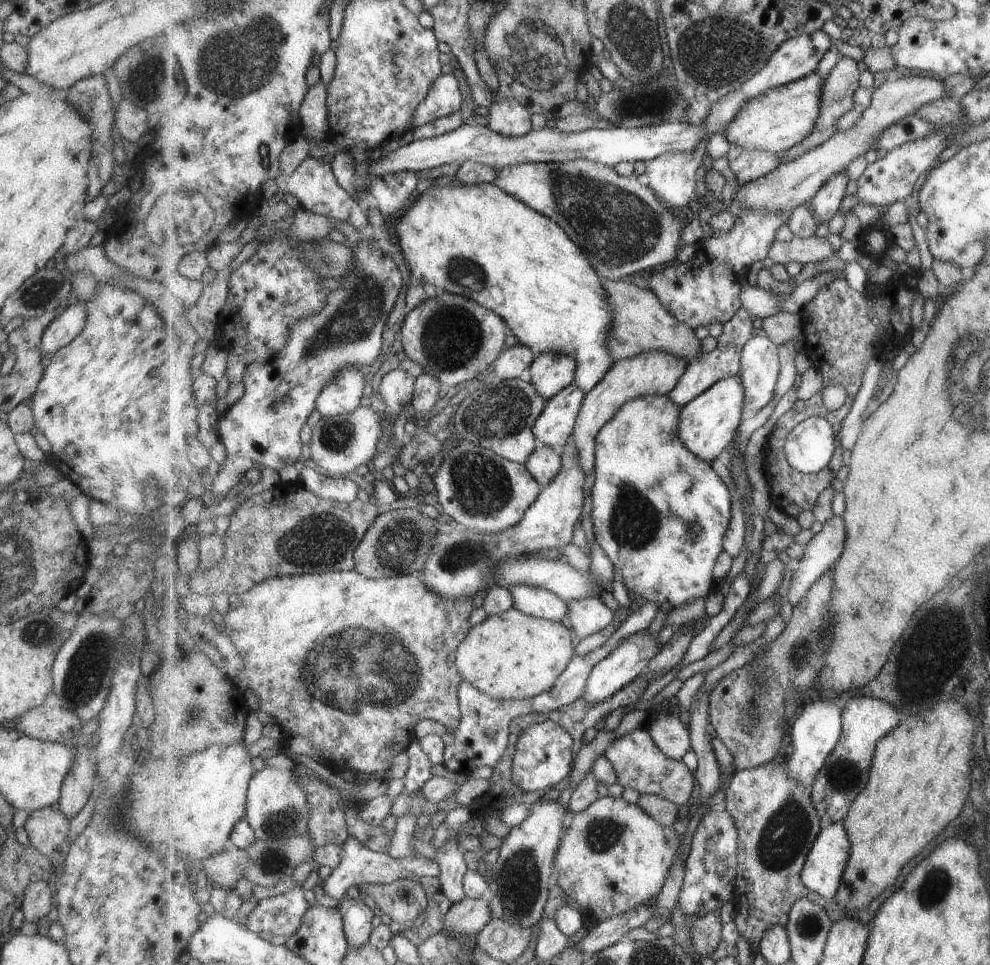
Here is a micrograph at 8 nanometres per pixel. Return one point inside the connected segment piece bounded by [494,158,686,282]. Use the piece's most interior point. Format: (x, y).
(589, 200)

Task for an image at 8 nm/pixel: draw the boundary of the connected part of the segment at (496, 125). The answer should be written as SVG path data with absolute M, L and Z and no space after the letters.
M501 100L490 107L488 127L503 136L525 136L534 129L532 112L518 100Z

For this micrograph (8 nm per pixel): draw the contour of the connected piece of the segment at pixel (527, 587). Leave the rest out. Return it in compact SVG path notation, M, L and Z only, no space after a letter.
M515 584L509 588L515 600L515 607L524 614L561 622L568 614L569 601L557 594L533 586L533 584Z

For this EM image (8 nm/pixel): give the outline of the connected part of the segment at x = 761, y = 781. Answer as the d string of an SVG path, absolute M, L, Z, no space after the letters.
M771 760L757 768L736 771L726 790L724 807L735 818L735 826L739 832L737 878L730 905L737 914L739 931L749 944L752 942L760 944L765 932L769 932L771 926L775 924L787 926L793 906L809 894L809 888L801 880L801 872L817 836L824 827L813 804L811 786L803 786L795 778L791 778L787 763L786 761L779 764L777 760Z

